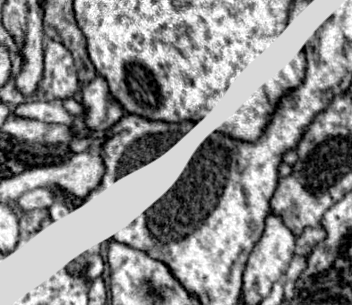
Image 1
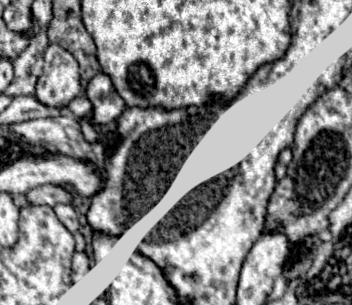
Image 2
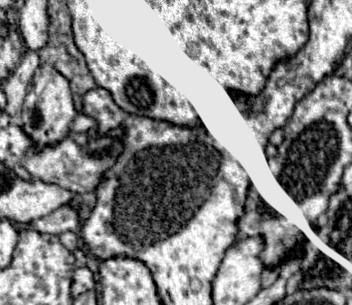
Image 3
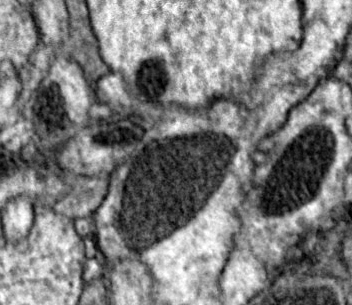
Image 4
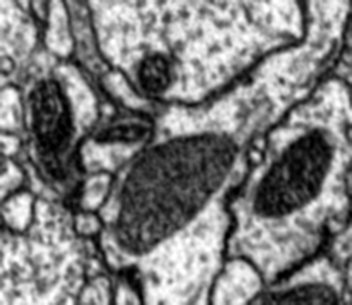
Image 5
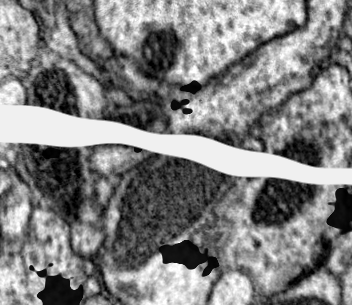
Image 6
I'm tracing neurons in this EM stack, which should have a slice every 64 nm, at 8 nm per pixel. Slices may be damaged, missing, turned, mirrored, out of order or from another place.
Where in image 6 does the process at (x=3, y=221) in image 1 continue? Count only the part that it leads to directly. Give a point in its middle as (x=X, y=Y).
(x=13, y=218)

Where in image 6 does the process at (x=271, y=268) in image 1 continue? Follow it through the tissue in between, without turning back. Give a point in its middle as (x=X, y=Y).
(x=234, y=292)

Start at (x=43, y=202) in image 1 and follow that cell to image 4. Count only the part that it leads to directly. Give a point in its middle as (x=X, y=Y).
(x=80, y=203)

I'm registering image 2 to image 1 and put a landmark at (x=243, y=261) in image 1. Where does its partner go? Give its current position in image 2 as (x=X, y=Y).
(x=241, y=260)

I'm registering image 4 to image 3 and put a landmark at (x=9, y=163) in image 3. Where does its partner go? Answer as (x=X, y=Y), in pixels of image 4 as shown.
(x=25, y=147)

